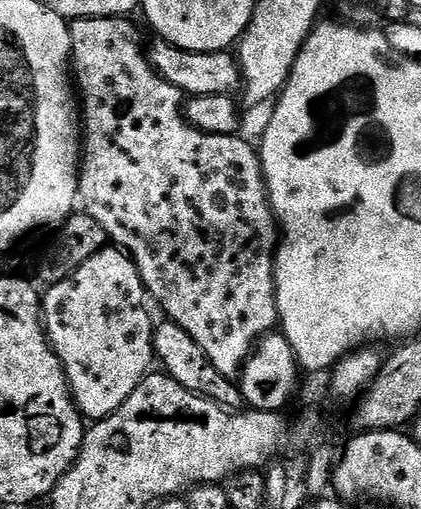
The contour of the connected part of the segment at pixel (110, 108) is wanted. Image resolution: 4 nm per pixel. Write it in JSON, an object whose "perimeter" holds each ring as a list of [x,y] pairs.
{"perimeter":[[[91,16],[71,21],[70,24],[70,72],[82,101],[82,159],[78,204],[83,215],[94,218],[94,222],[102,226],[113,245],[119,246],[132,257],[144,283],[145,293],[160,303],[161,310],[168,315],[165,317],[171,323],[182,326],[182,330],[186,330],[186,334],[190,334],[190,338],[194,338],[194,342],[202,346],[206,358],[214,362],[220,373],[236,378],[251,356],[252,349],[280,323],[276,301],[276,249],[281,233],[278,231],[276,215],[272,212],[272,204],[268,201],[268,187],[260,165],[260,154],[253,145],[251,148],[243,140],[243,135],[206,134],[189,124],[184,117],[184,93],[178,90],[178,86],[170,86],[170,82],[166,82],[166,78],[162,78],[154,70],[154,66],[148,61],[145,45],[140,45],[140,32],[130,21],[131,19],[123,16]]]}

